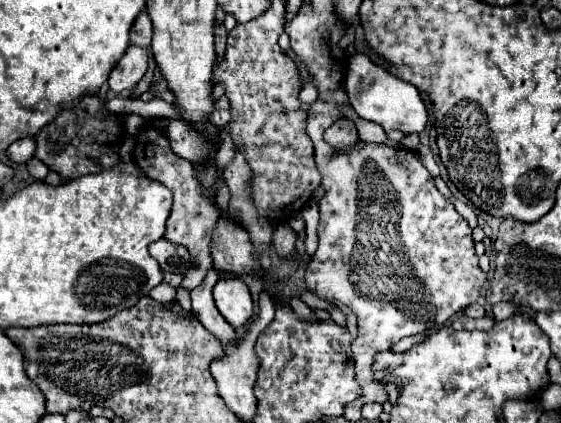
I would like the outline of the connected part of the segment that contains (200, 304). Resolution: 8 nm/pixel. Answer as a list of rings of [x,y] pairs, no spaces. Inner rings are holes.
[[[211,268],[207,272],[205,280],[195,290],[191,290],[193,314],[195,314],[195,318],[199,318],[199,322],[207,330],[211,330],[211,334],[215,334],[215,338],[219,338],[221,344],[231,344],[231,342],[237,340],[237,334],[231,328],[231,324],[221,316],[221,312],[217,310],[213,296],[211,296],[211,290],[213,290],[217,278],[219,278],[217,272]]]

